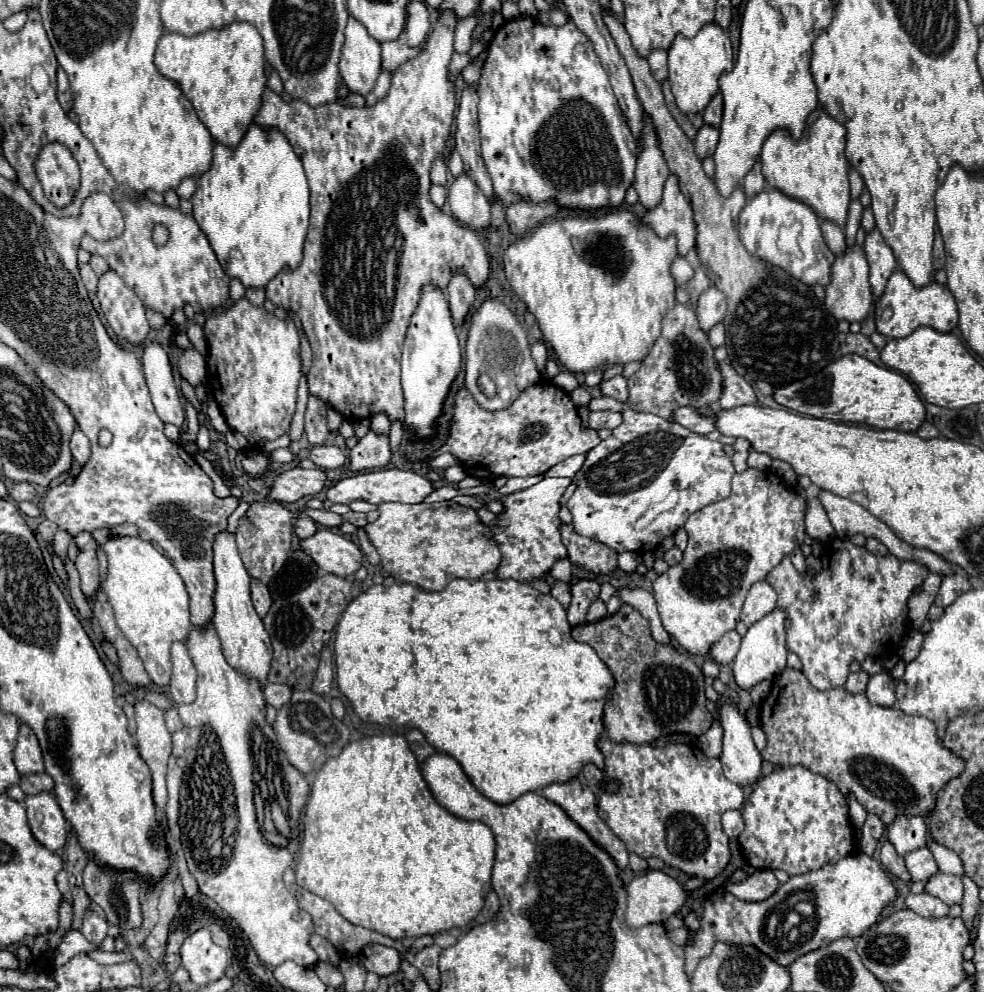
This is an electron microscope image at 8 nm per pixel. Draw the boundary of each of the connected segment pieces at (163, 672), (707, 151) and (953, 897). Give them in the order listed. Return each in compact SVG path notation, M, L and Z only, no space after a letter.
M130 536L110 538L102 548L108 556L108 576L102 584L102 592L112 604L116 624L138 650L152 682L164 686L170 682L172 672L170 646L176 640L186 642L192 626L184 582L168 558L146 540Z
M704 124L704 126L698 130L698 136L696 136L696 140L694 140L696 154L698 154L700 158L708 158L708 156L712 156L714 150L716 150L718 138L720 138L718 130L712 128L712 126L708 126L708 124Z
M938 872L936 876L932 876L926 882L926 892L940 898L944 904L952 906L952 904L960 904L962 902L962 878L960 876L952 876L952 874L944 874Z

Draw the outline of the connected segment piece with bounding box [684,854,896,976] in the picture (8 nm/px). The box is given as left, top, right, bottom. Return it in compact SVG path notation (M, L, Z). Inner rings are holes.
M852 854L852 856L842 858L836 864L826 864L820 870L800 874L800 876L792 876L768 900L762 900L762 902L744 902L744 900L738 900L736 896L732 896L726 888L720 888L704 902L704 912L700 918L700 930L692 936L692 942L684 946L686 974L692 976L698 960L708 956L708 952L712 952L712 944L716 944L716 942L752 944L760 952L764 952L768 958L772 958L780 966L788 968L796 958L812 952L816 948L828 946L830 942L834 942L838 938L862 936L872 924L876 924L878 916L882 914L882 908L886 904L890 904L894 898L896 898L896 888L894 888L892 880L888 878L888 874L880 866L880 862L876 862L874 858L868 858L866 854ZM796 904L802 904L804 908L810 904L810 914L808 914L808 910L804 910L806 914L800 914L796 910Z

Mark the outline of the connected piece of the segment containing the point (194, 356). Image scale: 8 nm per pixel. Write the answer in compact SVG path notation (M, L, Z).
M194 348L184 350L184 354L178 360L178 368L180 368L182 378L188 380L192 386L198 386L206 380L206 360Z

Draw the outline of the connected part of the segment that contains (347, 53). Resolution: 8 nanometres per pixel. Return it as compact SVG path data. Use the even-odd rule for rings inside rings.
M350 16L340 58L340 78L350 92L366 96L378 80L382 70L380 64L380 42L372 38L354 16Z

